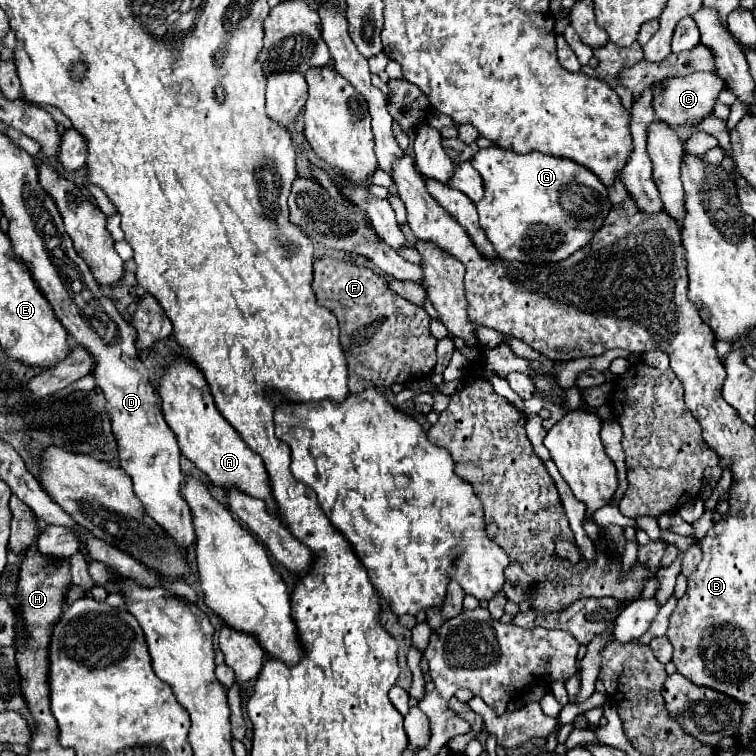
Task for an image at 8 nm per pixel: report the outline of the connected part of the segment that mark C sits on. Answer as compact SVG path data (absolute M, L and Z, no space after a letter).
M695 72L687 76L669 76L651 86L653 92L653 110L655 116L671 126L679 126L687 120L703 120L713 112L713 104L717 102L717 94L725 88L725 80L711 72Z

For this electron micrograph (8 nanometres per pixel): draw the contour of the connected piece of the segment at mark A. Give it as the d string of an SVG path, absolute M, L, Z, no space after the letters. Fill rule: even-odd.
M185 358L175 360L169 366L167 374L161 378L159 396L161 396L163 416L169 428L173 430L173 434L177 436L181 454L189 458L207 476L207 480L213 486L219 486L223 490L239 488L241 492L247 492L253 498L261 498L265 500L271 516L281 518L263 460L259 458L259 454L251 452L251 448L247 448L247 444L241 440L235 428L231 428L231 424L223 420L223 416L213 404L213 396L209 392L203 374L199 374L199 368L195 368L195 364L187 362Z

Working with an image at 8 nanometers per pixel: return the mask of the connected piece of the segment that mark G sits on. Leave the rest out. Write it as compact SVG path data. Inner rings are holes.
M489 146L481 148L471 164L485 182L485 196L477 204L479 224L495 252L509 262L547 264L569 258L591 240L611 210L603 182L569 158L541 152L515 154Z

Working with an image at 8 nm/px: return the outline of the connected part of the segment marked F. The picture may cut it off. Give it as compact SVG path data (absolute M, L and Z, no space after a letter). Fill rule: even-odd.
M317 258L313 262L313 282L311 288L315 292L317 304L331 310L341 326L341 346L349 364L349 390L361 392L369 386L389 388L393 384L421 380L431 374L435 366L435 346L437 338L429 332L429 314L423 308L415 308L415 304L403 300L393 290L389 290L387 280L375 274L371 268L359 268L351 262L339 262L335 258Z

